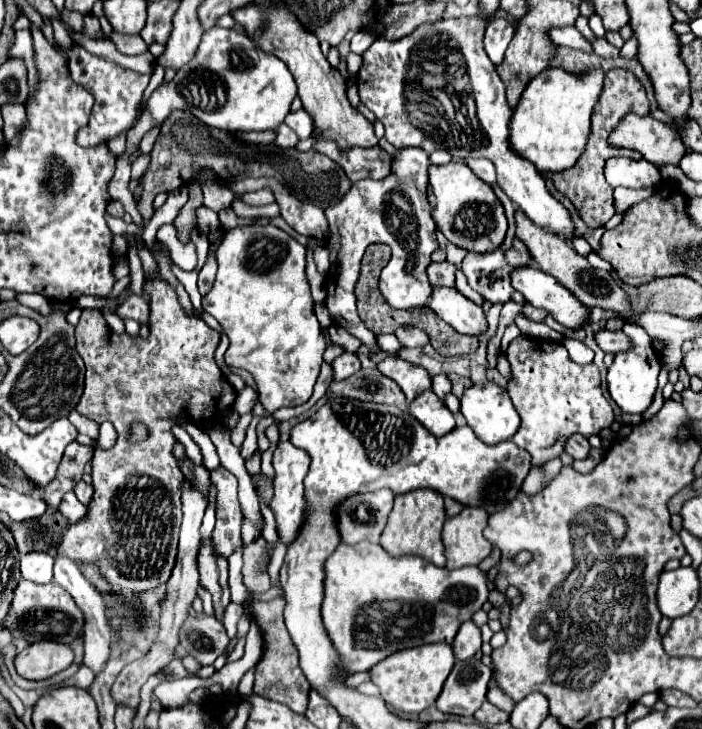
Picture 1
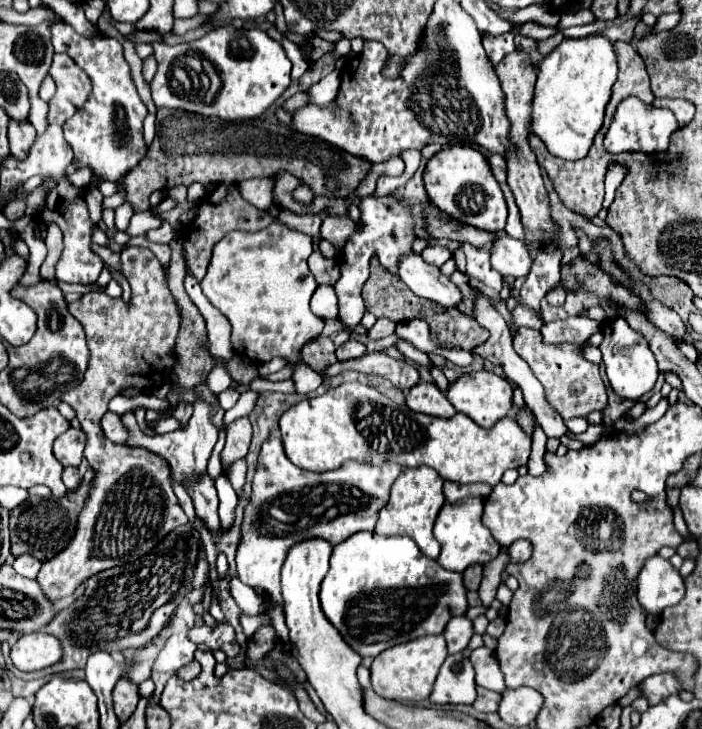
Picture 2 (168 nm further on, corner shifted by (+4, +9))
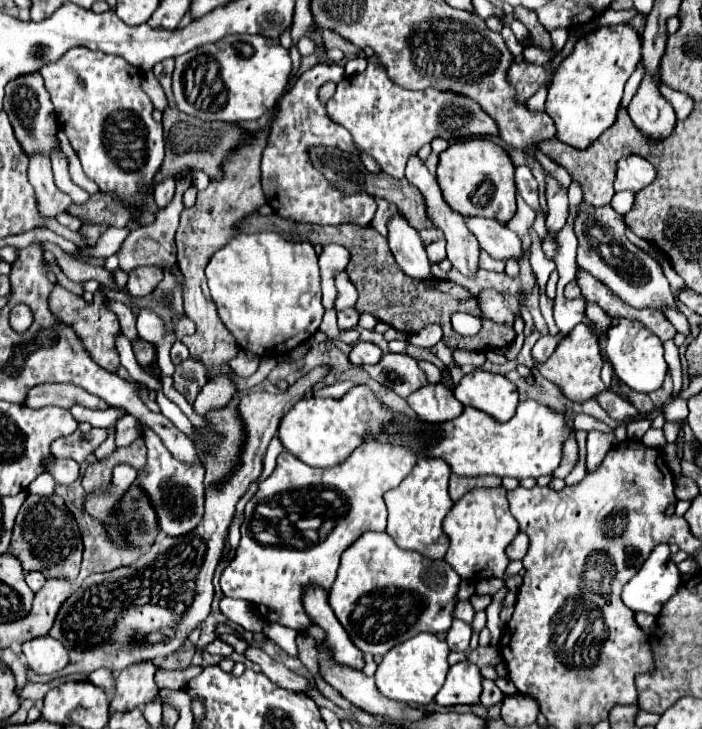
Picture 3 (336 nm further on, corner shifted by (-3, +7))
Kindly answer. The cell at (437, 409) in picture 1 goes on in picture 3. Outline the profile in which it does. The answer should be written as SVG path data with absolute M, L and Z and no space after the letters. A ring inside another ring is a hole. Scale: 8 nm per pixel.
M441 383L421 387L419 391L409 395L407 403L419 415L421 421L435 423L435 425L457 419L461 415L461 411L463 411L463 405Z

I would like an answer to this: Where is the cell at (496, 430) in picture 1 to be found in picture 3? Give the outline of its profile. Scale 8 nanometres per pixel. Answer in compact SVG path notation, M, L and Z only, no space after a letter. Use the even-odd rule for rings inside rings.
M475 369L455 387L455 397L463 405L471 405L497 421L509 421L519 405L517 387L503 375Z

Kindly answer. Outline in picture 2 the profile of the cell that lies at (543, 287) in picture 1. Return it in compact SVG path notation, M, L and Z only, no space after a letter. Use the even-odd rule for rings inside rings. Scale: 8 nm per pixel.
M498 235L498 239L492 245L492 267L504 275L504 277L526 277L532 267L532 255L524 241Z

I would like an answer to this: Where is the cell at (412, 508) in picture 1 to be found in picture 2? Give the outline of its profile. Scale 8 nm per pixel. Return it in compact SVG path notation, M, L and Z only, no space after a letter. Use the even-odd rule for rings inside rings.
M420 467L420 469L404 469L398 479L392 485L390 491L390 499L384 505L384 509L378 515L378 523L376 523L376 533L378 535L406 535L410 539L416 541L416 545L420 547L420 551L430 557L430 559L438 559L440 553L440 543L434 539L432 535L432 527L434 521L438 517L440 507L444 505L444 493L442 493L442 477L428 467Z

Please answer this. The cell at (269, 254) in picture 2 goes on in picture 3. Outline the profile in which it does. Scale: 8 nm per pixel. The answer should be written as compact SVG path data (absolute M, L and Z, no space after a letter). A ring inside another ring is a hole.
M237 233L227 245L223 245L219 251L213 253L213 257L209 259L209 265L205 269L205 275L209 279L209 289L211 289L211 299L217 307L217 315L219 319L223 321L223 325L231 331L231 335L235 337L237 345L245 351L251 351L259 357L277 357L277 355L283 355L287 353L289 349L295 349L301 341L307 339L307 333L311 331L311 335L319 329L319 323L321 323L321 317L325 313L323 305L321 305L321 277L319 277L319 265L317 265L317 253L315 249L311 247L311 243L293 243L293 241L287 241L283 239L279 233Z

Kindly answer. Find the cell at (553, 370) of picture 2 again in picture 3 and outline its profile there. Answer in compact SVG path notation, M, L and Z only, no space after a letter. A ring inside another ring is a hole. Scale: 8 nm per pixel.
M579 323L575 325L561 341L559 347L555 349L555 353L551 355L551 359L547 363L541 363L539 367L535 367L545 379L549 379L551 383L557 383L557 387L561 387L563 395L571 401L587 401L593 395L597 395L599 391L605 389L599 373L603 367L603 355L599 349L599 339L593 335L593 331L585 325Z

